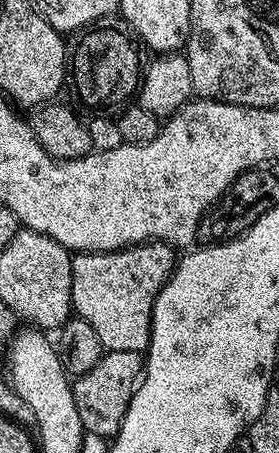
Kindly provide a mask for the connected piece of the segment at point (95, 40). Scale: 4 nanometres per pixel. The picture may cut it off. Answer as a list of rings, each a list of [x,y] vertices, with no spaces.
[[[108,17],[101,25],[92,25],[78,36],[79,39],[69,51],[69,79],[75,82],[75,91],[79,99],[87,107],[99,107],[100,112],[110,112],[110,107],[116,109],[130,104],[136,98],[141,76],[145,70],[145,59],[139,56],[141,44],[134,31],[128,29],[126,21],[121,17]]]

